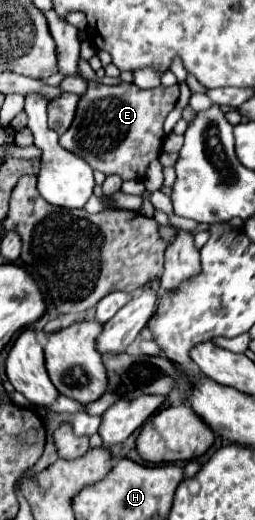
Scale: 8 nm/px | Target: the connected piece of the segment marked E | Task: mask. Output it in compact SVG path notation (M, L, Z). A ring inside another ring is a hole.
M89 81L85 97L79 99L77 115L59 145L77 153L93 169L105 175L119 175L123 179L143 179L151 161L159 159L163 147L163 121L179 99L179 85L139 89L137 85L97 85ZM159 149L159 151L157 151Z

